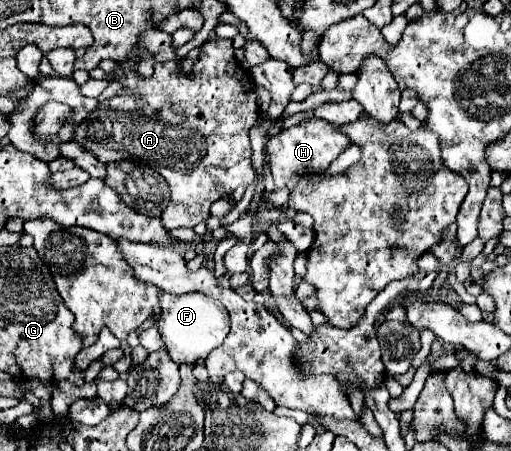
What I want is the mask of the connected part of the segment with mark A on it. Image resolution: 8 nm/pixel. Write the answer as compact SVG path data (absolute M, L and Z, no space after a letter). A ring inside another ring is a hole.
M145 31L141 35L141 45L155 55L155 75L151 79L141 79L133 67L133 57L127 63L121 63L123 69L117 71L111 81L121 81L127 91L121 97L101 103L87 121L75 129L75 141L93 151L101 163L133 159L139 165L155 169L171 187L171 201L161 215L161 221L167 229L177 227L195 227L199 221L209 217L209 207L223 195L233 193L237 187L249 187L255 181L255 171L251 167L251 145L247 131L259 117L259 105L255 95L255 83L249 79L249 73L237 63L233 53L231 39L213 39L201 47L199 61L195 63L191 75L183 75L177 67L179 59L171 47L171 35L165 31ZM139 93L141 99L135 101L129 97Z

